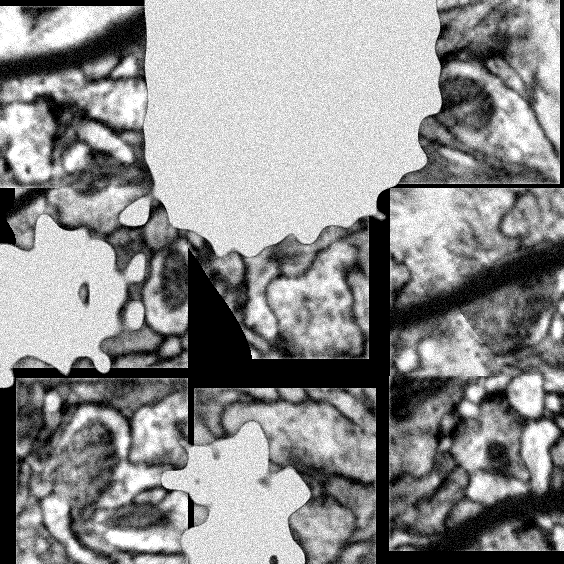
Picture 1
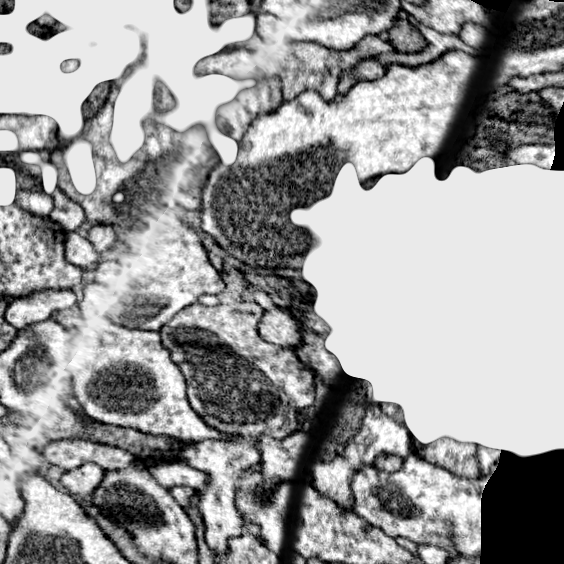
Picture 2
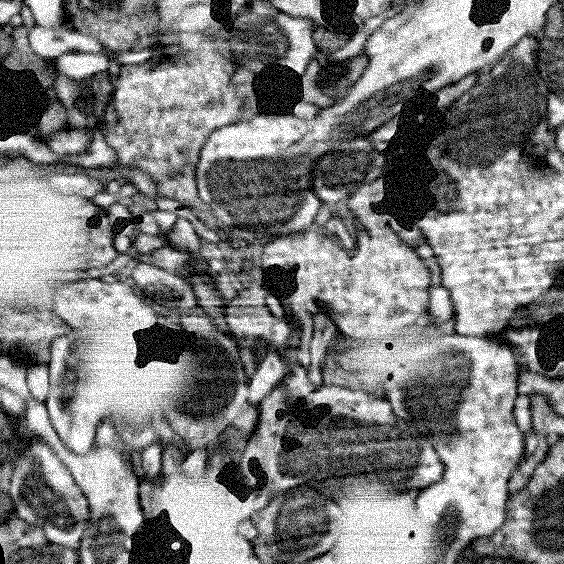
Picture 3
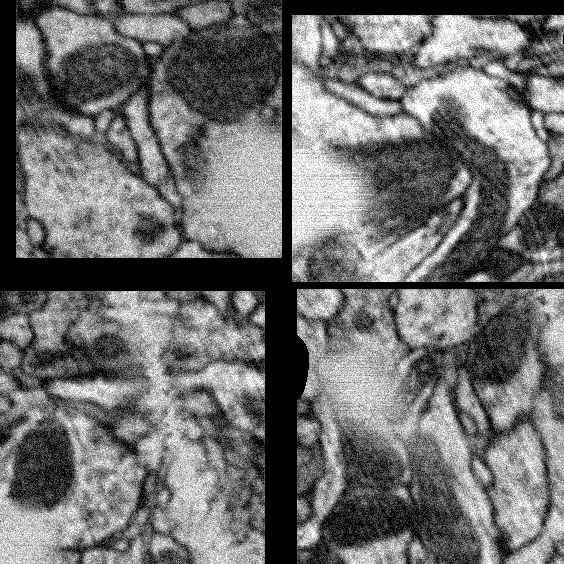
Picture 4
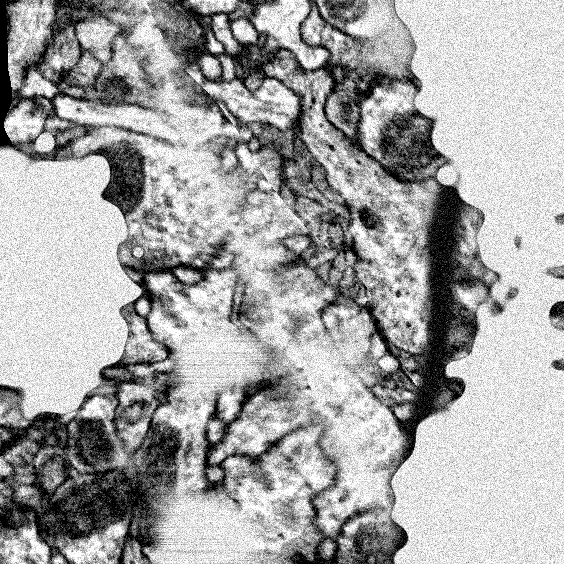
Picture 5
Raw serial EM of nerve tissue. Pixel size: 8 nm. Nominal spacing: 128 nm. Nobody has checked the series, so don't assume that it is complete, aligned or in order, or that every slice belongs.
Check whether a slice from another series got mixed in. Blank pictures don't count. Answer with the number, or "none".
none

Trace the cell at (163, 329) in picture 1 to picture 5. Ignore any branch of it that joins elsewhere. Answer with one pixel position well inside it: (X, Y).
(140, 396)

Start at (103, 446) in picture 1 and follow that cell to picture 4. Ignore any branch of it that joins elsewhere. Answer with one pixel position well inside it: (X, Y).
(483, 115)

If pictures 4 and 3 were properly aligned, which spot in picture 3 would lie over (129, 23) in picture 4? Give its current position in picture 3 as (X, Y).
(352, 130)

